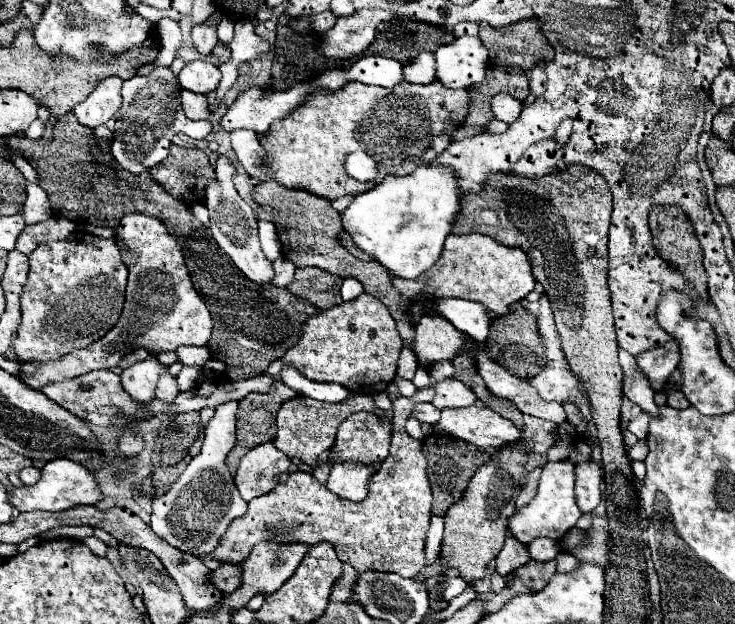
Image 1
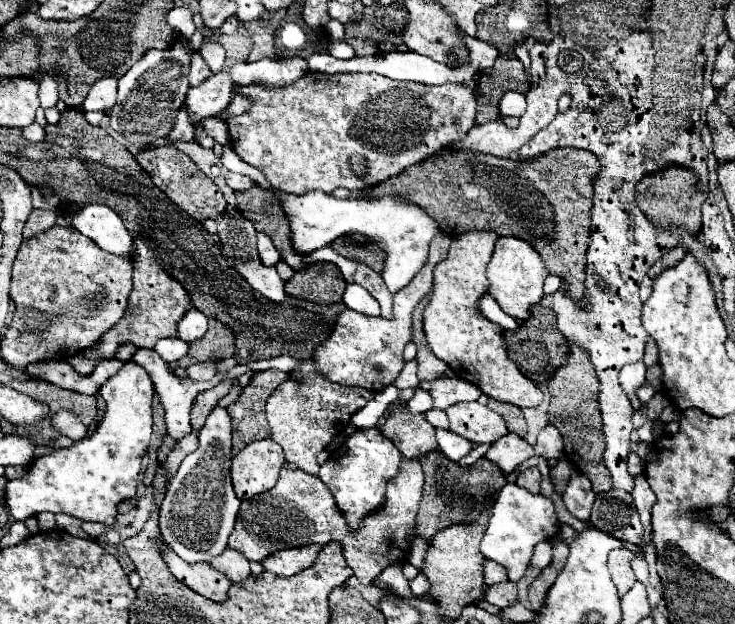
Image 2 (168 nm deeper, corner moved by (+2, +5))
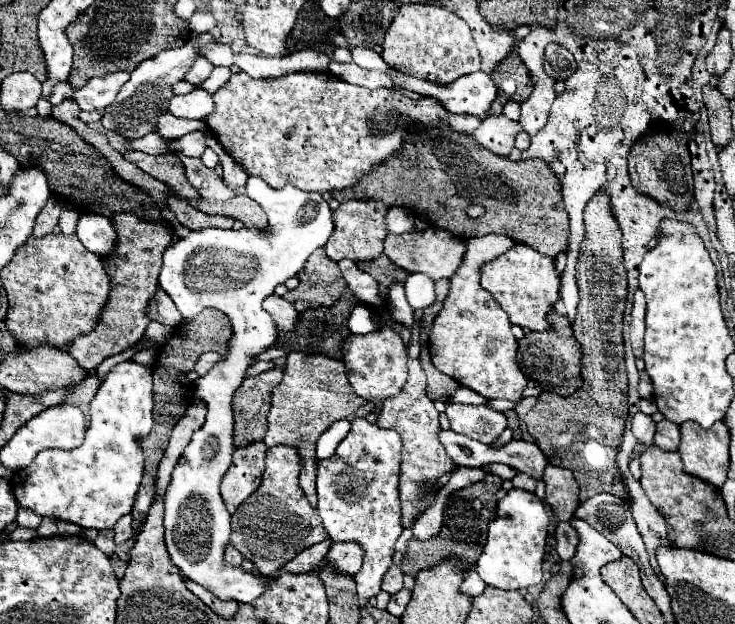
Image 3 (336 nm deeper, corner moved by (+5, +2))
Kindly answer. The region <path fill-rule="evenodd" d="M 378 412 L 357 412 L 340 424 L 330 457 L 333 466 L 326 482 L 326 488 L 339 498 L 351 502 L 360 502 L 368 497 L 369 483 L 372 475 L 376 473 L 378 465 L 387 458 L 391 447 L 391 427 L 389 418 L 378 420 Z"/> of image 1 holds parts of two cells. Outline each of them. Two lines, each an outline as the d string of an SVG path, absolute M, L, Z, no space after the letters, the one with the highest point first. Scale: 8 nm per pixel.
M357 412L340 424L330 457L333 463L356 461L380 465L391 447L389 418L378 420L378 412Z
M356 461L333 463L326 488L339 498L351 502L365 500L369 493L369 483L377 467L374 464L361 464Z

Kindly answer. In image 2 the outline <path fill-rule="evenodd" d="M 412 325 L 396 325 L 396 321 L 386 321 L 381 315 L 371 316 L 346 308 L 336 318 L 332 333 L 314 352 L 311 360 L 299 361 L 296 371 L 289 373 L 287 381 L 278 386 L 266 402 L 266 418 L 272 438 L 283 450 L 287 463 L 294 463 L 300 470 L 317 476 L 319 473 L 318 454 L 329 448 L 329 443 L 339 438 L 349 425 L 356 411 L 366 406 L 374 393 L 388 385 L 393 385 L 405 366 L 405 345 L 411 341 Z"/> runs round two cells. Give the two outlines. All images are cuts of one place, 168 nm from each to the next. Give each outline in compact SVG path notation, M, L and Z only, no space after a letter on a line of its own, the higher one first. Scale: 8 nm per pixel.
M346 308L336 318L332 333L314 352L311 360L323 377L345 386L363 387L374 393L393 385L405 366L405 345L411 341L412 325L396 325L381 315L371 316Z
M313 360L299 361L298 369L289 373L287 381L280 384L266 402L266 418L271 430L269 438L281 447L287 463L294 463L300 470L317 476L319 473L319 464L316 459L318 454L328 449L332 440L341 436L346 425L349 425L352 415L373 398L374 392L363 387L345 386L328 381L316 370Z

